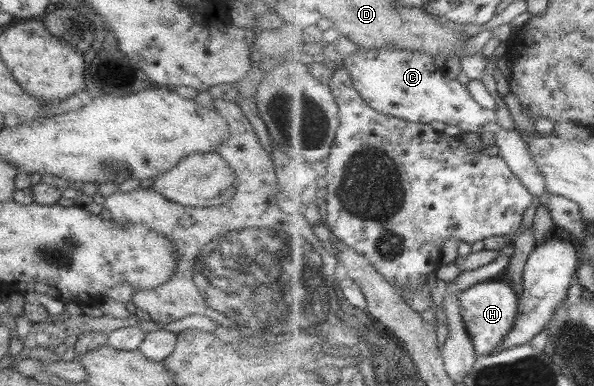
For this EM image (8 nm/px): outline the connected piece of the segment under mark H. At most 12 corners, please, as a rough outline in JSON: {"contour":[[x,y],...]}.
{"contour":[[502,275],[461,292],[478,356],[515,327],[520,297]]}

